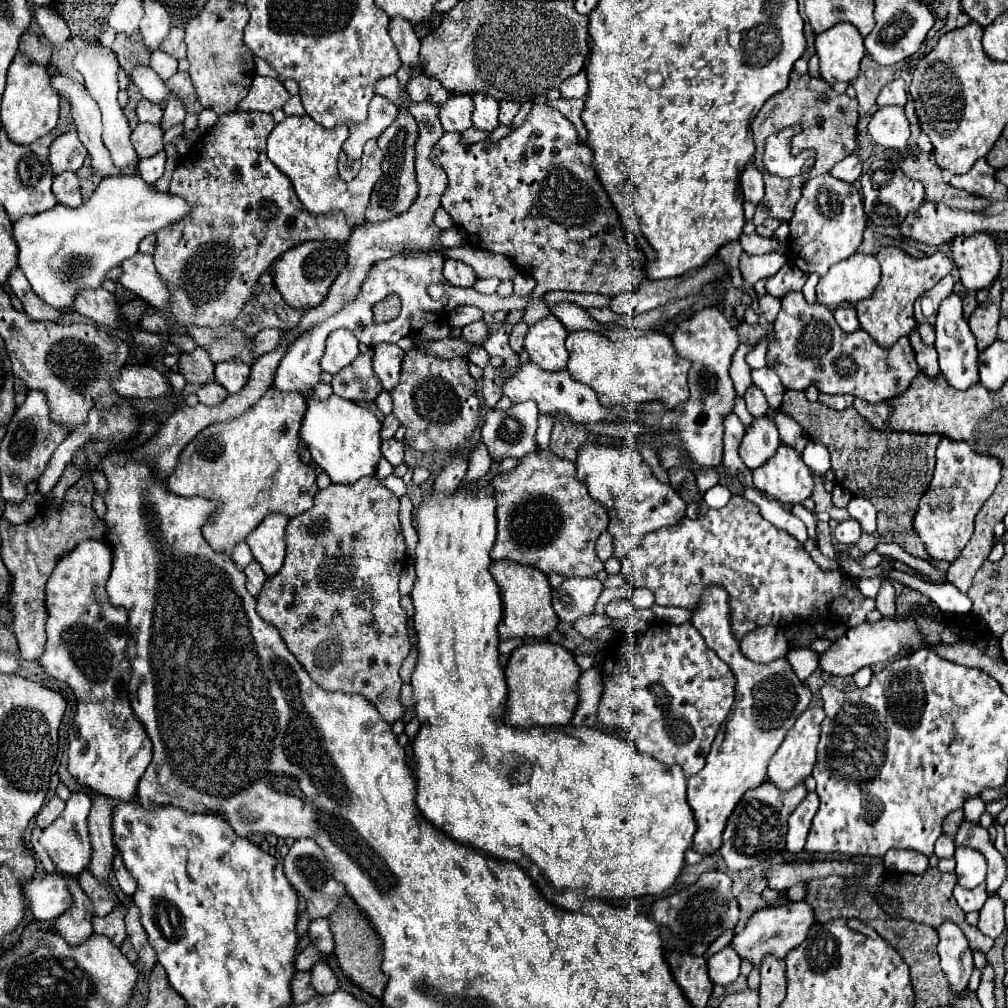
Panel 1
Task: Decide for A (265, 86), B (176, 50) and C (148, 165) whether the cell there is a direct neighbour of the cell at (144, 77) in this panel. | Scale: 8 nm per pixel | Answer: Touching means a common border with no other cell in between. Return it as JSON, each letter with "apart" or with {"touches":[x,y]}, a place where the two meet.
{"A":"apart","B":"apart","C":"apart"}

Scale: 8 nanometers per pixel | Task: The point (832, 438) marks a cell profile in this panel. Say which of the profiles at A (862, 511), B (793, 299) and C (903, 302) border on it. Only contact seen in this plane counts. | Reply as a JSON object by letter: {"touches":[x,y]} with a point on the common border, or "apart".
{"A":{"touches":[873,506]},"B":{"touches":[794,389]},"C":"apart"}

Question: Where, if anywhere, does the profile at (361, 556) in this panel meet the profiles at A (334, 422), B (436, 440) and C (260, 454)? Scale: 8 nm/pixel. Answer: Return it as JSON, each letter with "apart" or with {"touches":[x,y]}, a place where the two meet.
{"A":{"touches":[353,482]},"B":"apart","C":{"touches":[308,508]}}

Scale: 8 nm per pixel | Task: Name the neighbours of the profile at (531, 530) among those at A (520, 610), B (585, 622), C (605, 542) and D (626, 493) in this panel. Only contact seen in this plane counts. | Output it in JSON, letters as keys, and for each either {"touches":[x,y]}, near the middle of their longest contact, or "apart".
{"A":{"touches":[522,564]},"B":"apart","C":{"touches":[595,547]},"D":{"touches":[592,496]}}

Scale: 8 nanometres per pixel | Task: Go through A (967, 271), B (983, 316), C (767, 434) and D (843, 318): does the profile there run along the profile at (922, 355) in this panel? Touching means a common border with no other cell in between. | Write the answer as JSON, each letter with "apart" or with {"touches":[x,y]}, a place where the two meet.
{"A":"apart","B":"apart","C":"apart","D":"apart"}

